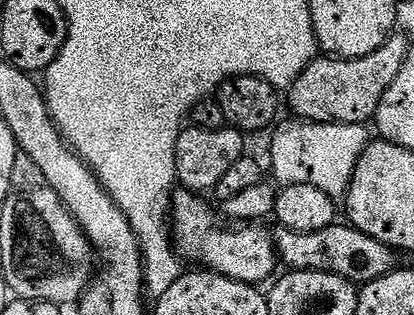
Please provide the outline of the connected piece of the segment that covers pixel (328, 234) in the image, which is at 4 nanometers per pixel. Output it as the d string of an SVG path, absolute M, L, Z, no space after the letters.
M336 222L325 230L312 232L294 232L282 226L276 229L273 232L275 250L282 267L283 264L285 266L284 269L293 272L337 274L356 286L368 284L377 278L385 278L390 272L396 271L396 253L389 245L377 242L377 238L369 238L369 234L352 228L350 223Z

